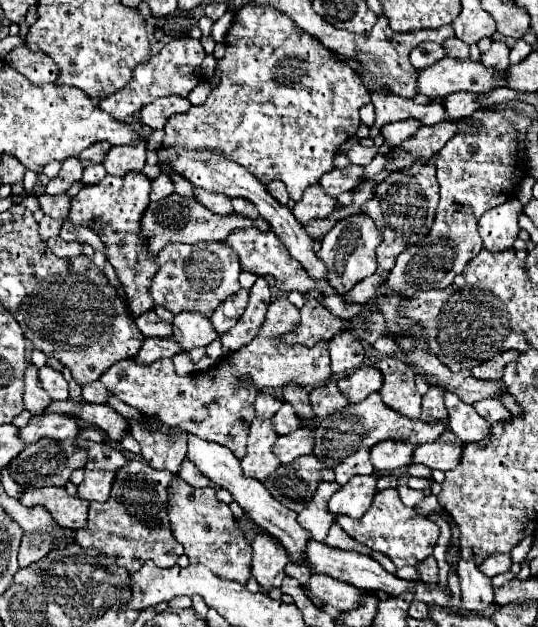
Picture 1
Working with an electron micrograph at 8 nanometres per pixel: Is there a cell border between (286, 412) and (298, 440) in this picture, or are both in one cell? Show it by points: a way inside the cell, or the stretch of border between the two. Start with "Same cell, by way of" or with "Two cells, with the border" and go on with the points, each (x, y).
Two cells, with the border (280, 436), (287, 435), (287, 433), (292, 433), (293, 431), (299, 430), (300, 428)

